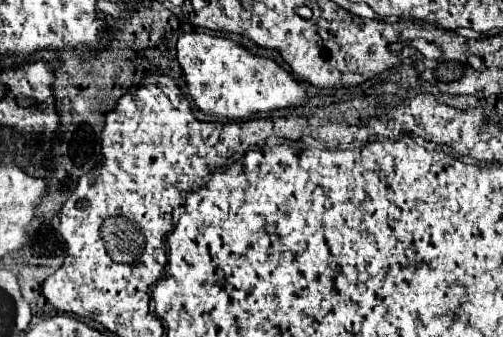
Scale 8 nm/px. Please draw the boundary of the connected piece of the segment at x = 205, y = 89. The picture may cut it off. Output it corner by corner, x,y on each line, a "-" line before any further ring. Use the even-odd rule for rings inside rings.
184,33
176,47
189,95
204,113
242,119
252,113
266,113
306,103
306,91
288,71
284,71
274,59
258,57
232,39
212,37
206,33

